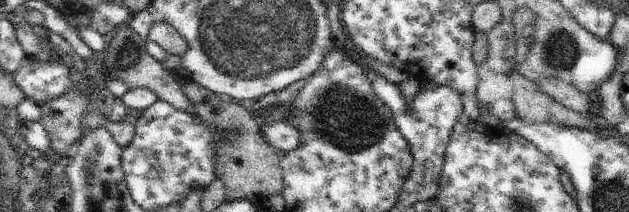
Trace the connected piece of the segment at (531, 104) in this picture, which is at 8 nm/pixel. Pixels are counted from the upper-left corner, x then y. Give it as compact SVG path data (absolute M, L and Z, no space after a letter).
M510 72L515 89L515 95L512 101L515 103L515 109L518 118L528 122L528 124L542 124L542 122L555 122L565 126L582 126L587 131L594 131L597 126L588 120L588 116L580 117L575 115L570 109L566 109L562 104L555 102L540 92L538 82L529 80L518 74Z

